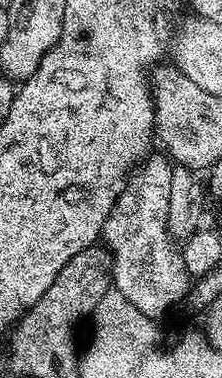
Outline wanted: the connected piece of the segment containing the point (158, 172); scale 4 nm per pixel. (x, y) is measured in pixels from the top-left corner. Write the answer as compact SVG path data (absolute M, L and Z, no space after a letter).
M165 154L153 155L143 158L133 174L127 178L122 192L112 205L110 216L104 221L100 239L105 250L110 253L113 290L123 294L142 314L158 321L161 320L161 315L168 314L178 302L181 304L185 300L192 283L187 276L181 250L172 245L170 230L166 228L168 197L172 197L172 173L175 164Z

